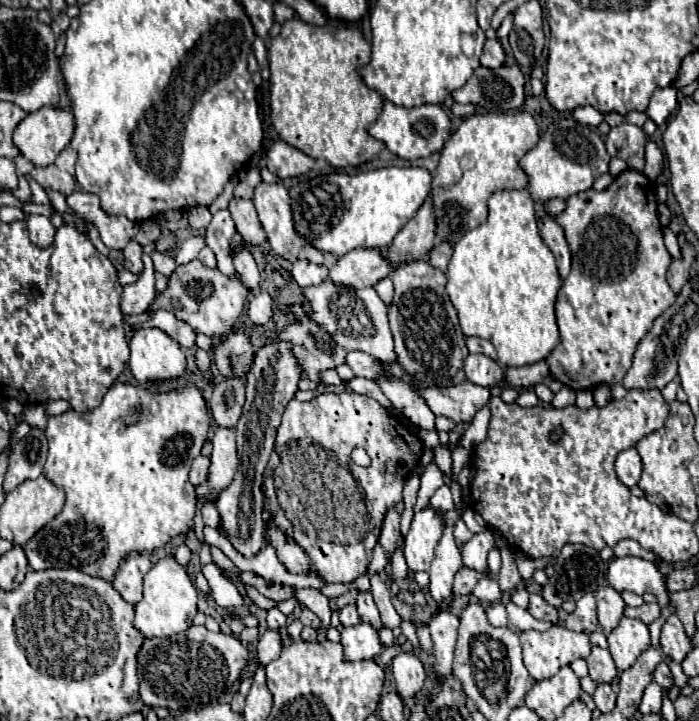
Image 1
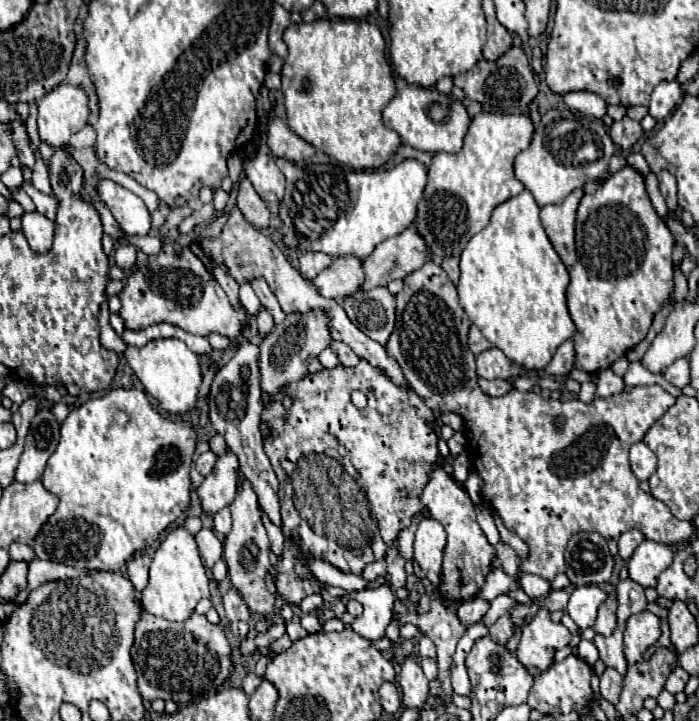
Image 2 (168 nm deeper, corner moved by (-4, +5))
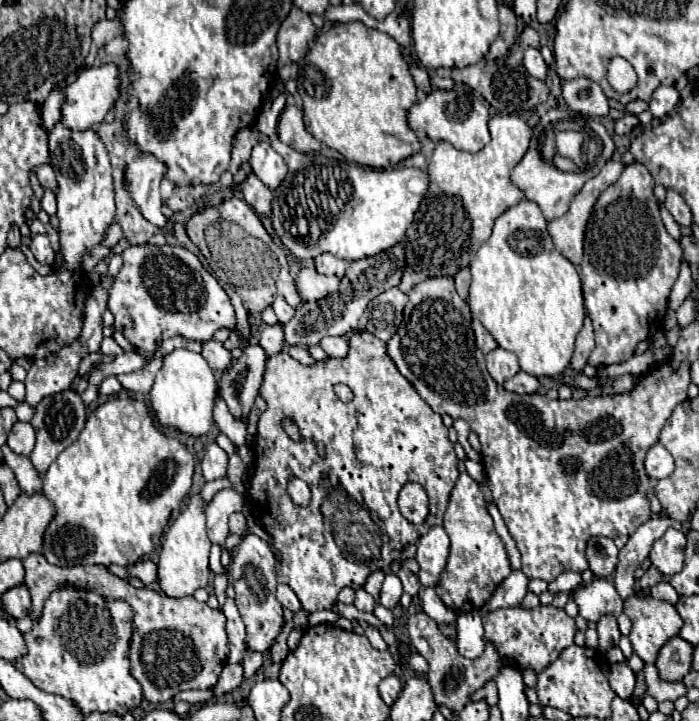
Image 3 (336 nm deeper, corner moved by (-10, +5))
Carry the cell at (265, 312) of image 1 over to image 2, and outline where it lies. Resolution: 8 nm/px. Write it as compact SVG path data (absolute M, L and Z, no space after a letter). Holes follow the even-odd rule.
M262 307L260 313L258 313L256 317L258 317L258 331L264 333L264 335L268 335L268 333L272 331L272 327L274 327L274 319L272 319L272 315Z

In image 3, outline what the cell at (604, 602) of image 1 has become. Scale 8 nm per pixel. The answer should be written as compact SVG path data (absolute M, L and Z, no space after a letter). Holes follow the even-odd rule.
M612 615L600 617L596 631L598 631L598 643L600 643L598 649L600 649L602 653L606 653L608 649L612 649L612 647L618 645L618 641L620 641L620 631L618 631L618 623L616 623L616 619L614 619Z

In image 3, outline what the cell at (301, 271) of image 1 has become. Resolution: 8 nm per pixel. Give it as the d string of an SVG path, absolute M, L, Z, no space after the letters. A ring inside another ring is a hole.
M330 253L318 255L318 257L314 259L314 263L316 263L316 271L318 271L318 273L324 273L324 275L338 275L338 277L342 277L344 271L346 271L346 267L348 267L346 261L338 259L338 257L330 255Z

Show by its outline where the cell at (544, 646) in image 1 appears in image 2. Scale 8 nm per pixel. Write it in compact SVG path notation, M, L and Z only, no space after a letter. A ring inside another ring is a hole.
M540 609L532 623L522 631L518 643L518 659L526 667L536 667L546 671L554 663L554 653L570 645L572 633L562 623L552 623L548 609Z

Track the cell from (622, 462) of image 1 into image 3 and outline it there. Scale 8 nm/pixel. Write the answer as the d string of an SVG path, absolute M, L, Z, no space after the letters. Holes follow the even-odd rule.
M656 443L648 451L644 465L646 465L646 473L650 479L664 479L664 477L672 475L672 471L674 471L674 459L672 459L670 451L660 443Z

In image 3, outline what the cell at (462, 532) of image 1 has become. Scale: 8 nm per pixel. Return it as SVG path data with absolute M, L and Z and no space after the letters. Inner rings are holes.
M466 471L460 473L452 489L448 509L444 513L444 531L450 537L450 557L434 589L442 603L458 615L478 611L486 605L498 583L506 579L512 569L504 543L494 531L494 523L488 515L486 499L480 491L480 485Z

